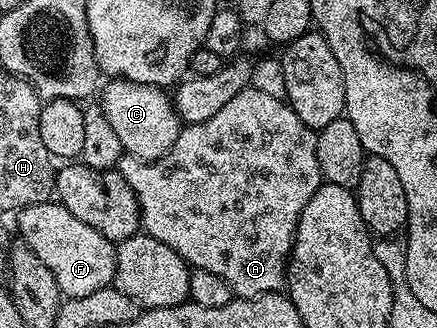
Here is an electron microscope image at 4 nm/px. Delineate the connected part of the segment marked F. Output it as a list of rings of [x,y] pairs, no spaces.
[[[58,200],[38,202],[18,211],[18,237],[41,260],[45,268],[53,272],[53,280],[57,280],[57,288],[64,299],[77,296],[89,296],[93,292],[108,289],[114,283],[117,260],[115,259],[116,243],[111,242],[97,228],[89,228],[69,212]]]

